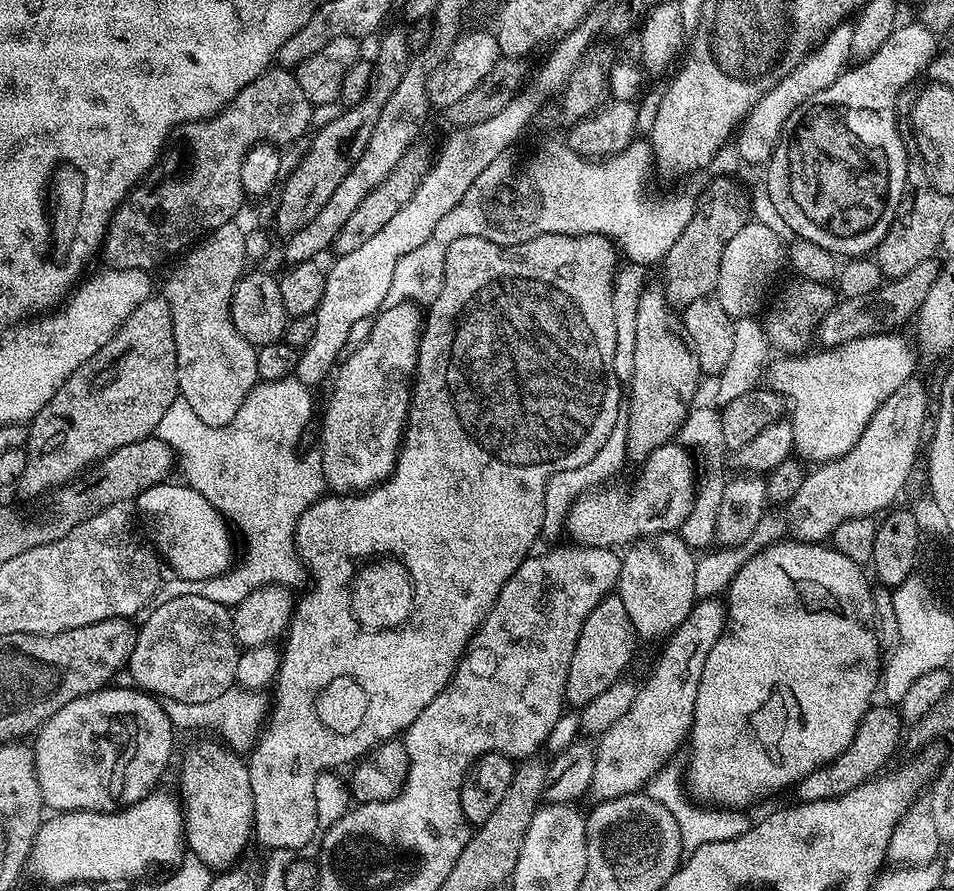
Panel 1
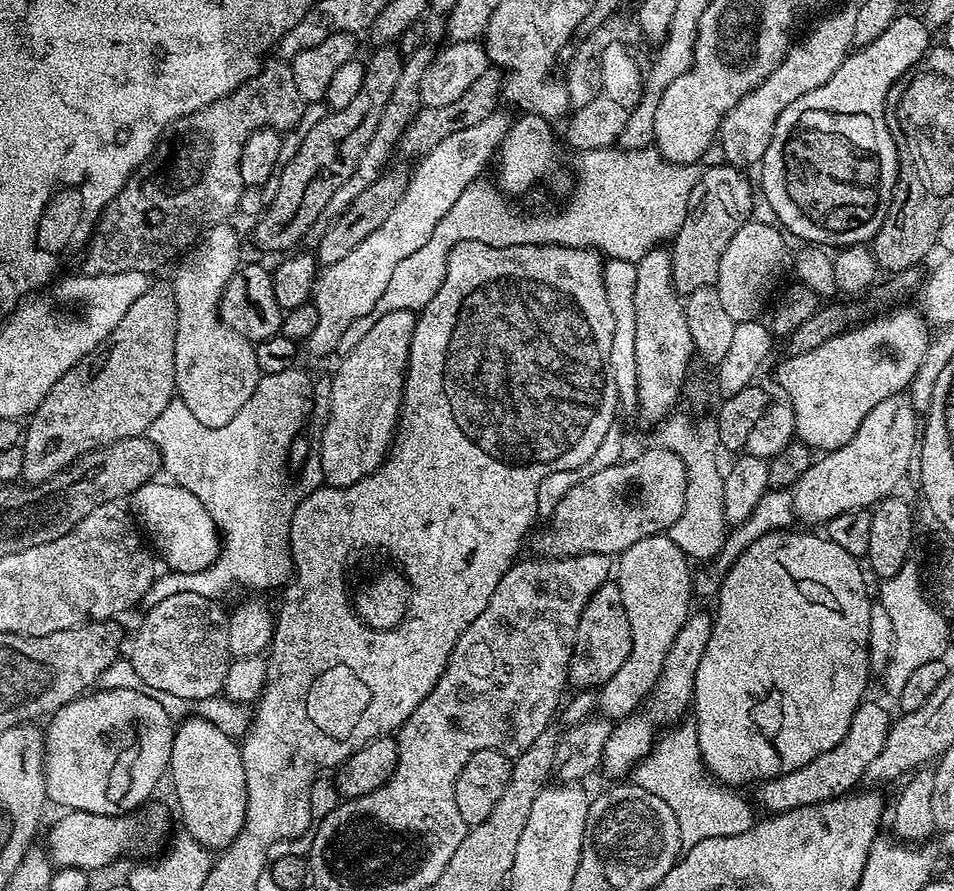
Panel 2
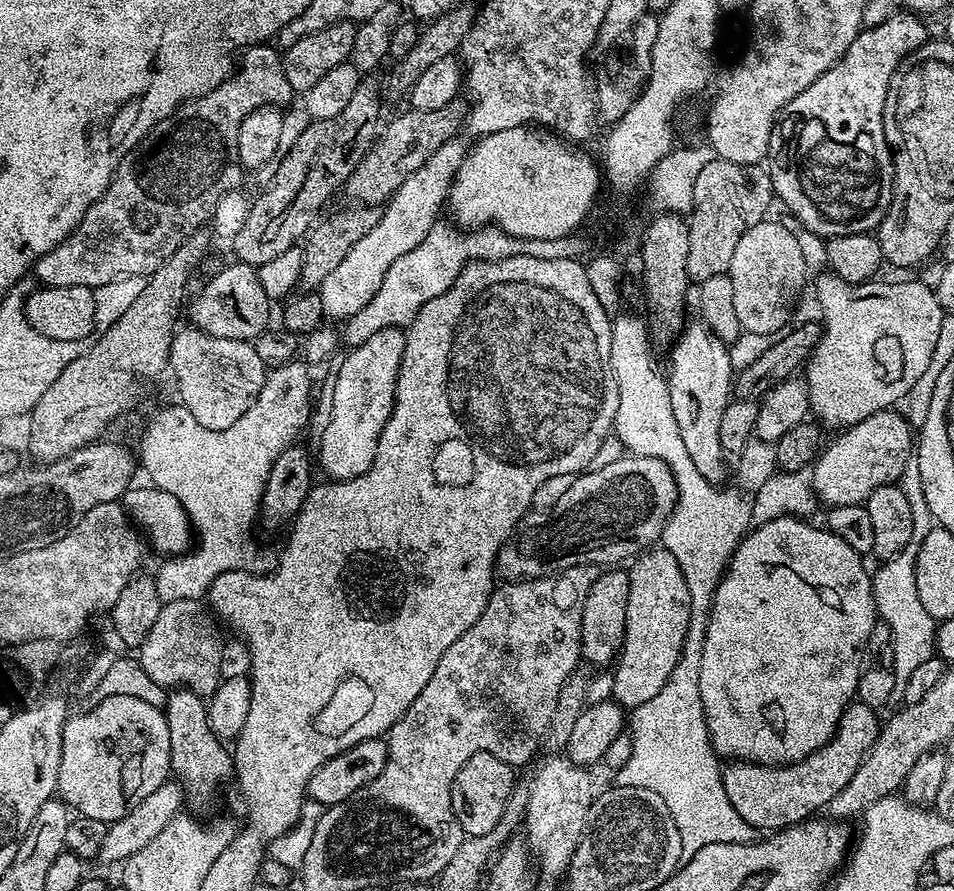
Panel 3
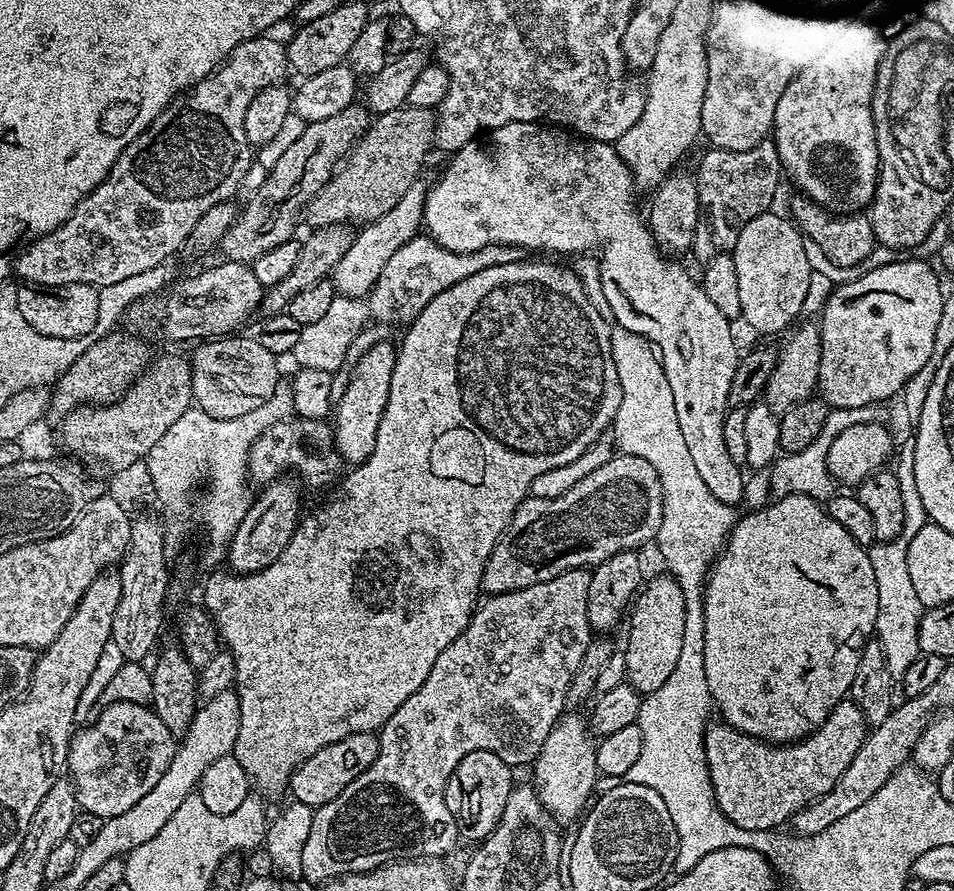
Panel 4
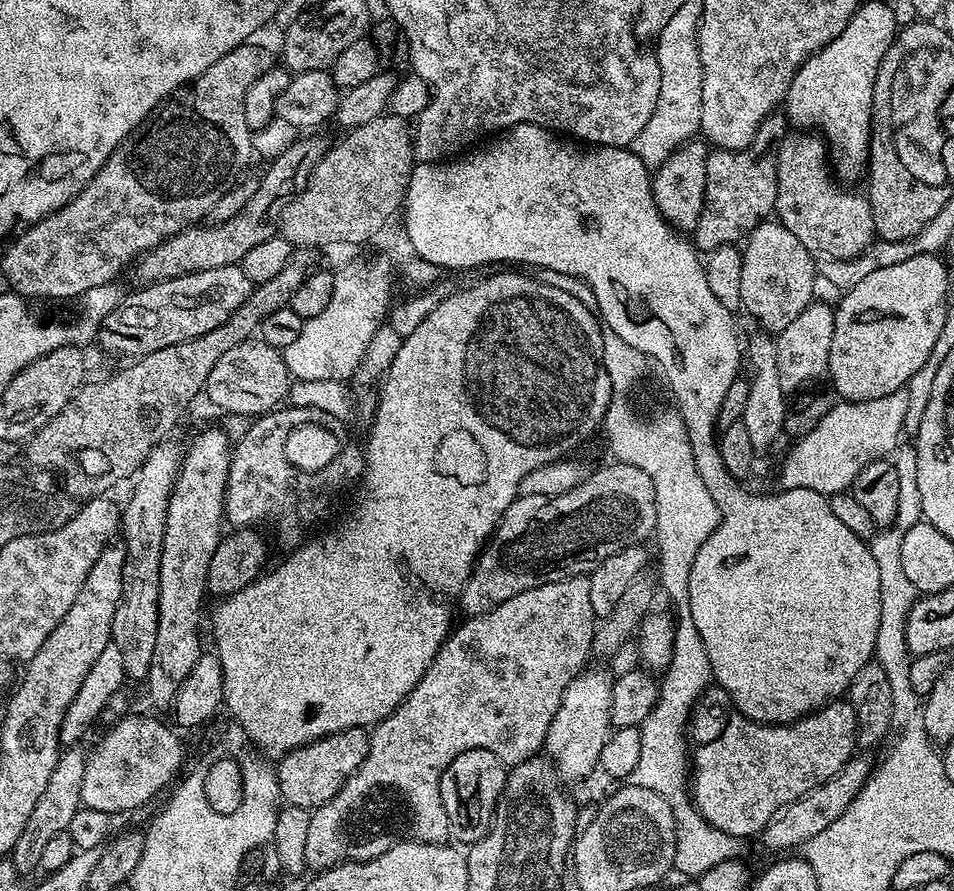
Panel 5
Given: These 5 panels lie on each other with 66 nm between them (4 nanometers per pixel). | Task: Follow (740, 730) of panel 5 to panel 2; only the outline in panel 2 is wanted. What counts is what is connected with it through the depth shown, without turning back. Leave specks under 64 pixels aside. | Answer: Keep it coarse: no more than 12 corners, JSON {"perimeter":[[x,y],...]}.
{"perimeter":[[865,699],[834,750],[759,785],[765,813],[849,795],[893,717]]}

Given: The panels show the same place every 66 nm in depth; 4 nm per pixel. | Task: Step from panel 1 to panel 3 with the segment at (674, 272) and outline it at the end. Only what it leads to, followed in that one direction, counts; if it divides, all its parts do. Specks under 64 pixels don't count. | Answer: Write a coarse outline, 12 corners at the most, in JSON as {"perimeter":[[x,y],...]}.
{"perimeter":[[706,161],[687,217],[689,281],[723,276],[774,204],[763,163]]}

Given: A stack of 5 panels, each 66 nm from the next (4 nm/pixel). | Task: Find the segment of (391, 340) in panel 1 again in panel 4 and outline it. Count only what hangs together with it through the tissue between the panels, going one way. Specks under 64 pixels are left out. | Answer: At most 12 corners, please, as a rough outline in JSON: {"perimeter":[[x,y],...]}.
{"perimeter":[[372,344],[334,404],[334,443],[355,466],[374,450],[397,349]]}

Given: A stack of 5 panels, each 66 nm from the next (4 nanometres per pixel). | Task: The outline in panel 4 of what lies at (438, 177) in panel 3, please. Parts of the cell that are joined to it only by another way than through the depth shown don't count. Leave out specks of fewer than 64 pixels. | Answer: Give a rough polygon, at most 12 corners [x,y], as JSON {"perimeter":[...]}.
{"perimeter":[[427,185],[365,225],[332,269],[334,290],[365,297],[399,246],[419,235]]}

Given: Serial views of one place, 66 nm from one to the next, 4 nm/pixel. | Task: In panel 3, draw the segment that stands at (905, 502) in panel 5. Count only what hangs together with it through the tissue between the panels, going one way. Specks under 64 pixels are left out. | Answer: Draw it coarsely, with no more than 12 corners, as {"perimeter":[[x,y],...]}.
{"perimeter":[[918,456],[900,485],[914,530],[907,546],[873,573],[877,617],[890,626],[902,682],[934,655],[938,627],[914,575],[934,521]]}

